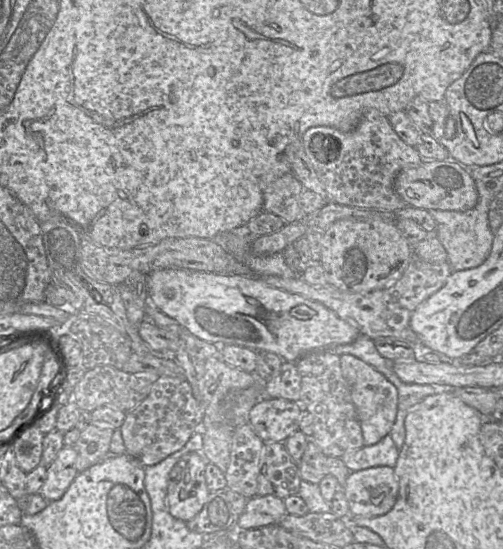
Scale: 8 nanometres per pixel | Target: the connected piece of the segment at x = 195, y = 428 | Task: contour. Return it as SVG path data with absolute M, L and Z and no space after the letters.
M160 377L152 385L148 396L134 409L126 412L119 428L126 453L144 467L155 465L180 450L194 432L202 436L204 408L193 395L192 387L184 377Z

